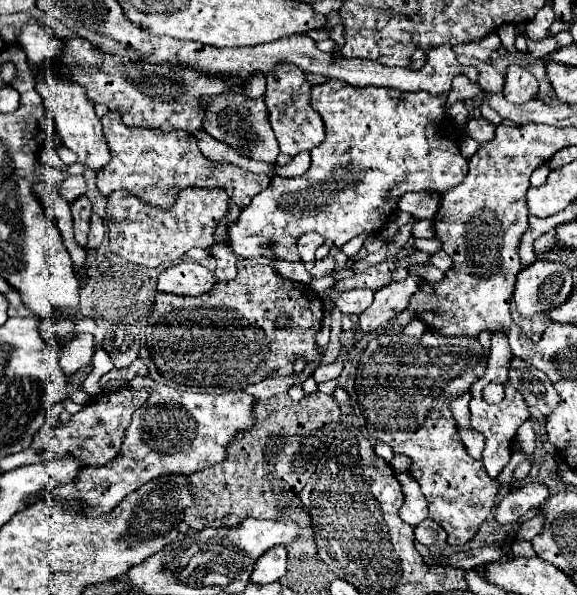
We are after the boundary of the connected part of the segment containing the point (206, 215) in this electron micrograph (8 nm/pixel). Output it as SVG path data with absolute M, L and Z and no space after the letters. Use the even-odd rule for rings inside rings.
M188 187L178 193L176 205L170 211L150 207L128 191L114 191L114 195L108 197L106 207L110 251L144 267L174 263L192 247L208 249L214 243L214 231L218 223L228 215L228 211L230 197L222 189Z

